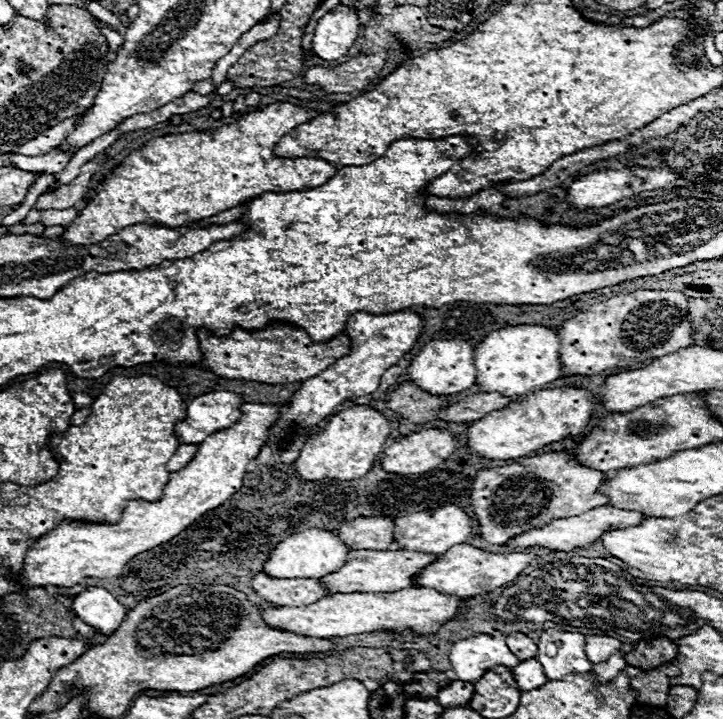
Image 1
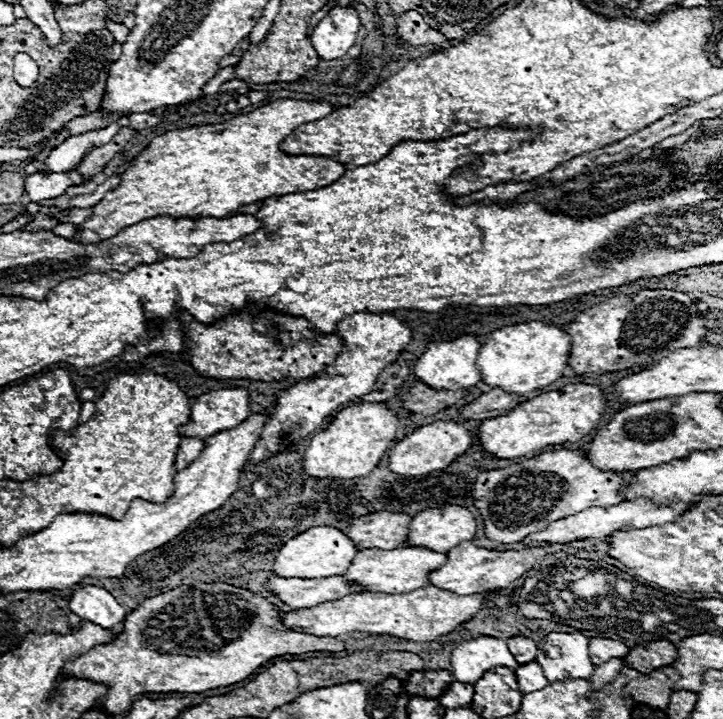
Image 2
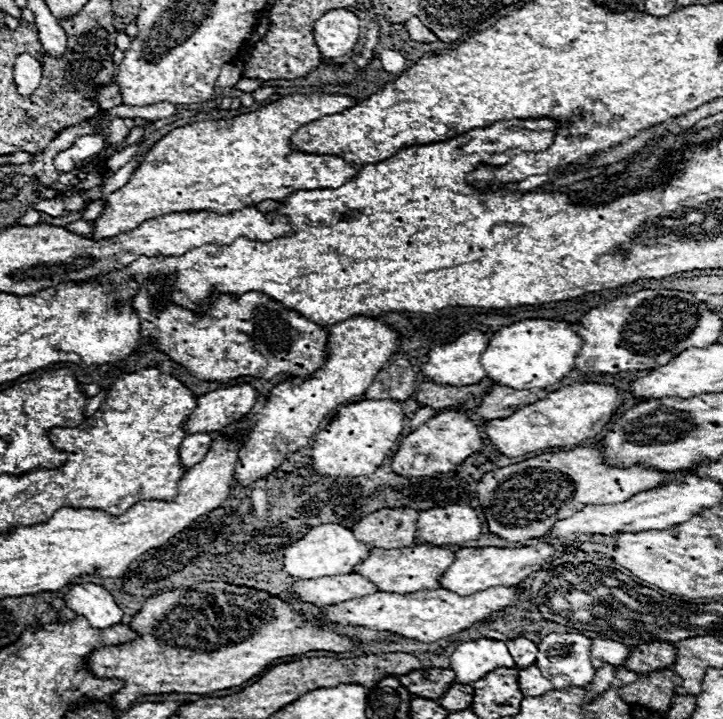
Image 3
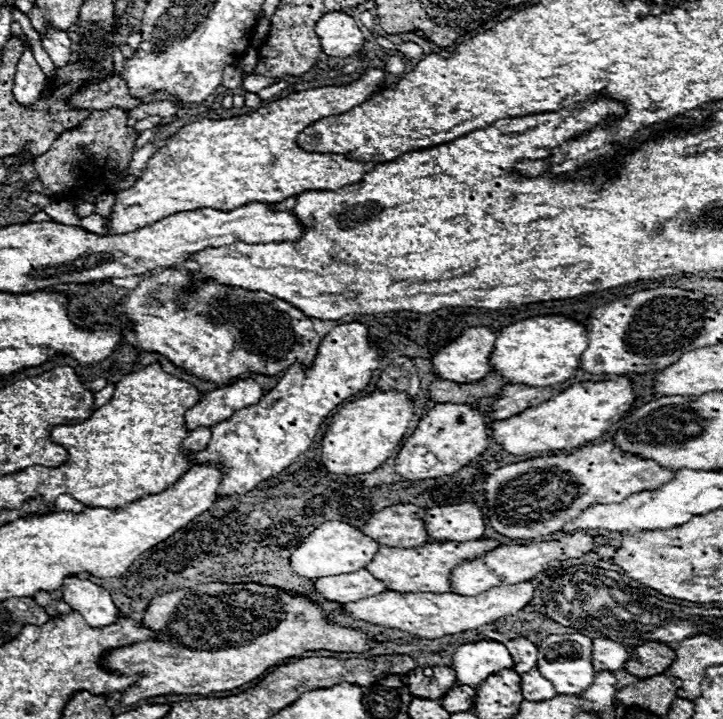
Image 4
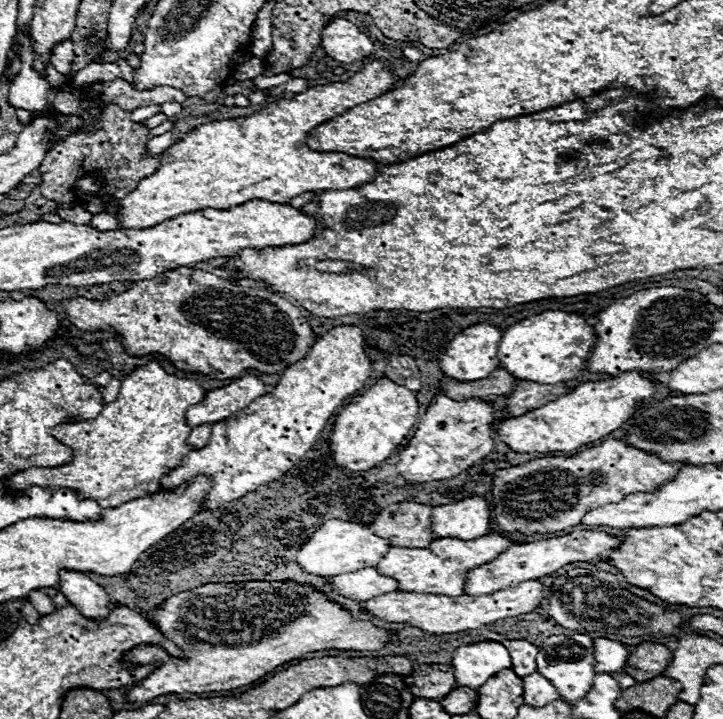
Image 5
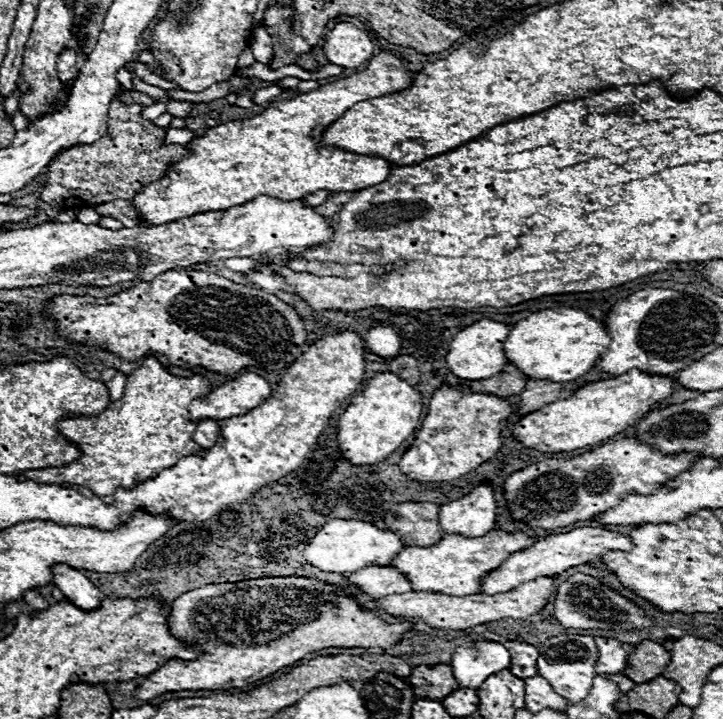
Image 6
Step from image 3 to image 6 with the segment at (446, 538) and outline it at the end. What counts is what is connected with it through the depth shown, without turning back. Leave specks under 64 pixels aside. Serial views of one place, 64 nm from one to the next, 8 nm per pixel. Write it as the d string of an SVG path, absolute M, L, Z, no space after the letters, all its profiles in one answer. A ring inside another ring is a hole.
M480 486L464 498L444 504L438 510L438 524L444 534L460 534L478 538L494 528L496 522L494 492L488 486Z

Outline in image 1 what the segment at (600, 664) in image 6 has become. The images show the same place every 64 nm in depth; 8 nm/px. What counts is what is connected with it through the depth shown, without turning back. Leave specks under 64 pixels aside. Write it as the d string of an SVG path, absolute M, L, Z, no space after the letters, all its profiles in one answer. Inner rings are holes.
M596 634L586 636L586 656L592 662L604 662L608 660L610 654L614 654L620 648L622 648L622 642L616 638L596 636Z

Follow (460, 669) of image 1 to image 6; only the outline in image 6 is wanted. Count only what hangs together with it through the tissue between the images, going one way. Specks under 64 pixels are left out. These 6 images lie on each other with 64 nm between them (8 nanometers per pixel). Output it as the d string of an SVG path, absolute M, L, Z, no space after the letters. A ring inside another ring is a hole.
M468 642L456 648L450 666L460 688L478 688L488 676L510 668L510 654L500 642Z

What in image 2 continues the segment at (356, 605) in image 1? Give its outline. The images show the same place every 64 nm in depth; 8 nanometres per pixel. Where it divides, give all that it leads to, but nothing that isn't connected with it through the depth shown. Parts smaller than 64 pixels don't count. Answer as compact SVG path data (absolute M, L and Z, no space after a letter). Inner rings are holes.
M436 586L418 588L414 592L404 592L398 596L384 596L382 592L360 592L344 596L340 600L328 600L312 608L282 612L282 622L284 626L296 632L308 632L312 636L338 638L350 632L370 632L370 634L392 634L414 642L428 642L452 632L464 620L470 620L482 606L484 596L486 594L458 596L454 592L440 590Z

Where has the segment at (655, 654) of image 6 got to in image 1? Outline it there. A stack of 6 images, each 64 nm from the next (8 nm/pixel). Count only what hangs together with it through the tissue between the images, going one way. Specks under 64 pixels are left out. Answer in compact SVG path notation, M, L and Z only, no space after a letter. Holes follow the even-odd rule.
M656 638L656 640L642 640L638 642L630 652L624 654L630 666L638 666L642 670L656 668L660 664L672 662L678 654L678 646L668 638Z

